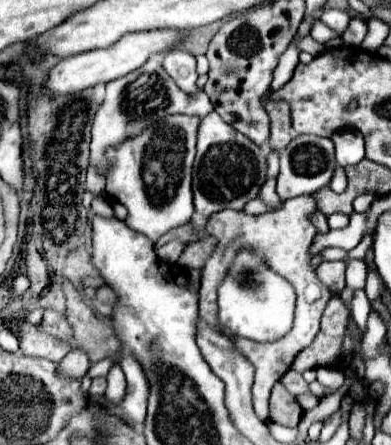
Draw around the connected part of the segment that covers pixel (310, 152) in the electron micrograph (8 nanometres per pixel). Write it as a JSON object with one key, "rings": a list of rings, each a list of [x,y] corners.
{"rings":[[[298,135],[280,153],[280,175],[278,175],[276,191],[282,199],[312,195],[314,191],[330,183],[334,169],[336,169],[336,159],[334,159],[334,145],[330,139],[318,137],[318,135]]]}

